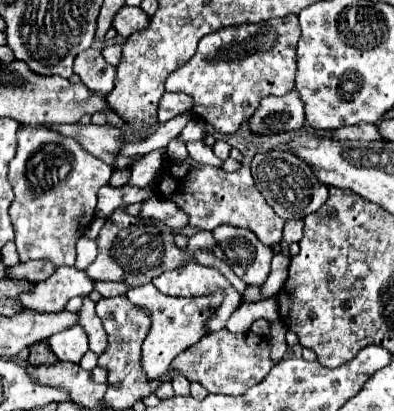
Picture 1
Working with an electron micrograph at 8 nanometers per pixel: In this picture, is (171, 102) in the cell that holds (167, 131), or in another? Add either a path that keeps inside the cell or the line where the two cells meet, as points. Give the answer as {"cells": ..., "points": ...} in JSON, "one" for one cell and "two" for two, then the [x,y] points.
{"cells":"two","points":[[160,124],[166,123],[166,121],[170,121],[170,119],[173,119],[178,115],[183,115],[184,113],[191,112]]}

